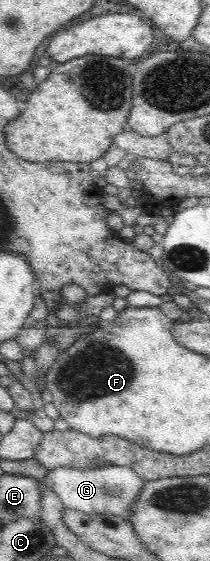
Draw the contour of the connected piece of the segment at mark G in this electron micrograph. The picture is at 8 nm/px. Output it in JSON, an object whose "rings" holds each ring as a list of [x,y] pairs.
{"rings":[[[108,465],[100,469],[76,470],[72,467],[58,467],[50,470],[43,477],[52,491],[62,500],[64,507],[85,514],[112,514],[120,516],[131,524],[133,505],[139,498],[145,486],[142,479],[132,468],[125,466]]]}

